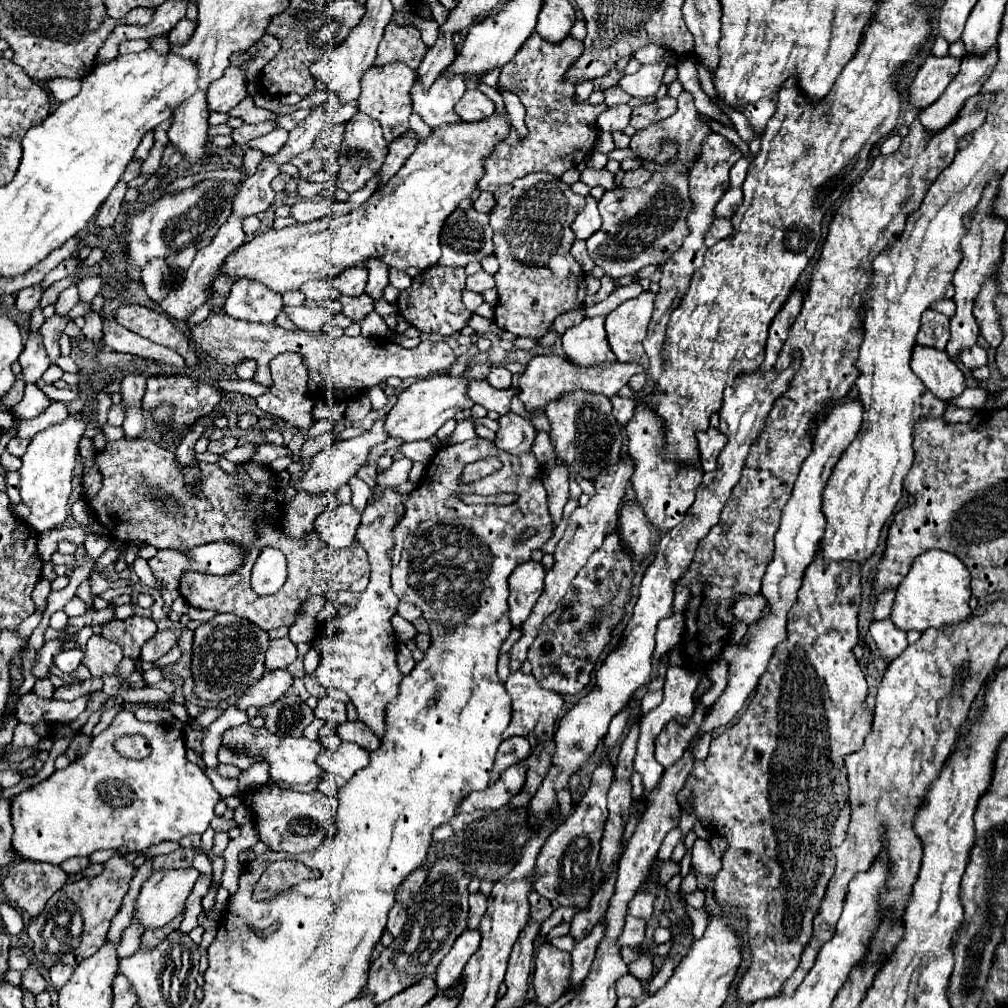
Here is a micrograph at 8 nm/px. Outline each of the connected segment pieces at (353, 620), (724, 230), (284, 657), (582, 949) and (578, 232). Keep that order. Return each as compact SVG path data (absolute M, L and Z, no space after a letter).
M389 490L383 492L381 500L367 504L361 524L355 534L355 542L361 544L369 556L371 580L363 592L331 592L325 594L327 602L337 608L333 626L337 634L331 634L327 640L315 642L313 646L323 652L319 654L319 668L315 676L321 686L343 690L353 704L357 706L359 720L365 722L379 740L385 736L385 708L399 696L399 684L405 674L397 666L397 636L391 626L391 616L397 612L399 598L391 588L391 560L389 550L393 546L391 530L403 516L405 508L401 506L401 496Z
M717 218L717 220L711 224L709 232L705 234L705 244L707 244L707 246L713 246L713 244L717 244L719 240L723 240L725 236L729 236L729 232L733 232L731 218Z
M289 638L271 640L267 648L265 666L267 670L281 670L287 668L291 662L295 662L295 658L297 658L297 648Z
M599 920L597 926L593 928L593 932L589 932L589 936L585 936L581 942L575 944L575 950L571 952L573 956L573 972L571 972L571 980L573 980L573 988L585 980L585 976L589 974L589 968L595 960L595 952L599 942L605 936L605 922Z
M591 194L585 196L585 208L577 214L575 222L571 224L571 230L575 232L575 238L587 240L593 232L597 232L601 228L601 214L599 214L597 204L599 204L597 198L593 198Z

